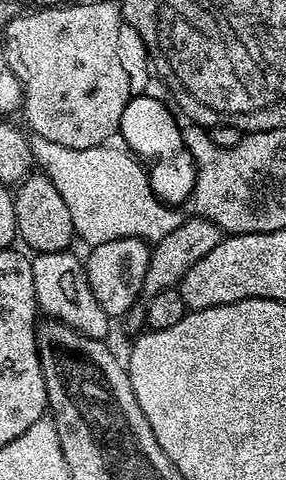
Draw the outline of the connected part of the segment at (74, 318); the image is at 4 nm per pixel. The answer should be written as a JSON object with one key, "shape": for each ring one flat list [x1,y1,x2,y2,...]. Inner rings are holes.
{"shape":[[62,250,48,254,35,254,31,258,33,288,35,298,39,301,40,311,48,319,62,322,76,330,78,334,84,334,86,338,106,339,107,333,113,328,112,319,108,318,101,304,97,304,97,298,93,296,93,290,87,283,87,267,81,261,80,255,78,258,71,253]]}

